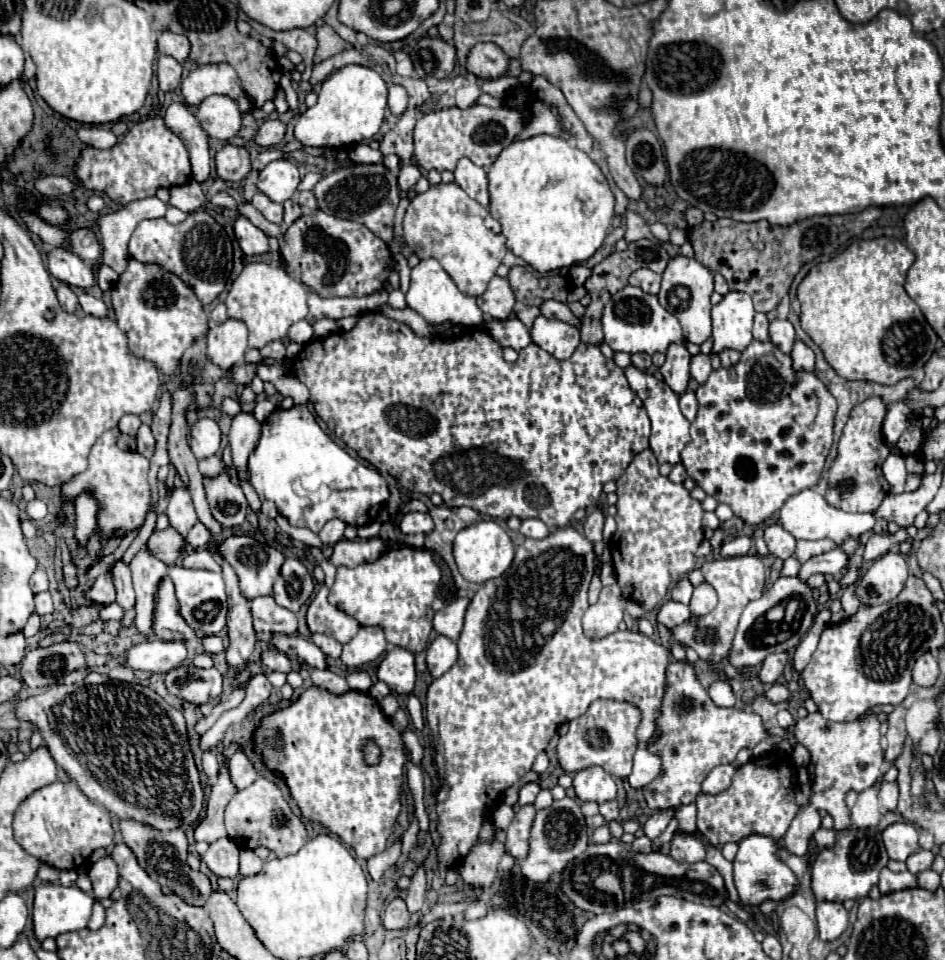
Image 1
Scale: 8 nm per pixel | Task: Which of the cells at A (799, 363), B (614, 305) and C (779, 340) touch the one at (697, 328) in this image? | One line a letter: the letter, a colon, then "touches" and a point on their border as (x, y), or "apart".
A: apart
B: touches (673, 315)
C: apart

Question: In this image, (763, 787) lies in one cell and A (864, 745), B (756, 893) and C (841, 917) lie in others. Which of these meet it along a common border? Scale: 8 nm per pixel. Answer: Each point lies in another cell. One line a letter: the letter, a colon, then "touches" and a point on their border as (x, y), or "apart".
A: touches (790, 822)
B: touches (759, 832)
C: apart

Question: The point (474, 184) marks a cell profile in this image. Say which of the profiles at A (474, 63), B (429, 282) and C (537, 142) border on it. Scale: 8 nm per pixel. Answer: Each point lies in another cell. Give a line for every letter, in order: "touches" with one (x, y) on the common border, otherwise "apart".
A: apart
B: apart
C: touches (487, 188)

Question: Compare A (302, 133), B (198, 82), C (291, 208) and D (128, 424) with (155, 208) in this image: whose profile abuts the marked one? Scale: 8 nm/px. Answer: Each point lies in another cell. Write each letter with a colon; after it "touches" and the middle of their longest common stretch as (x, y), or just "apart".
A: apart
B: apart
C: apart
D: apart

